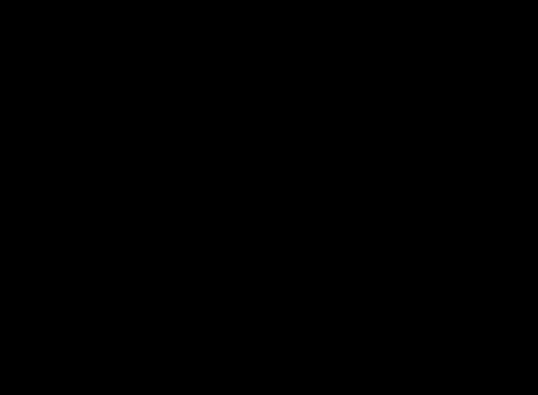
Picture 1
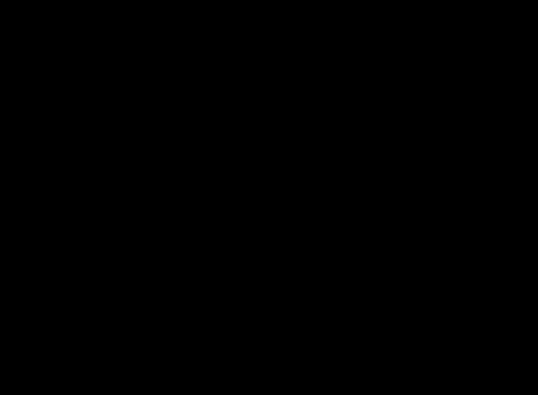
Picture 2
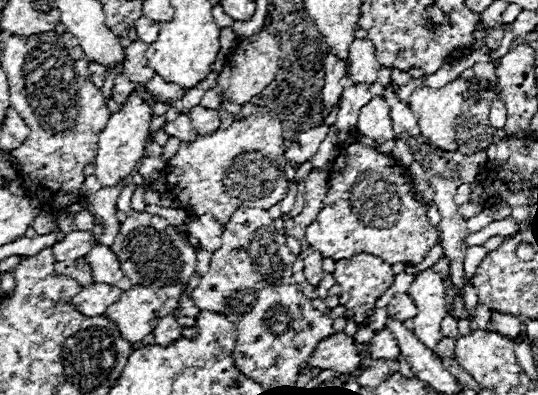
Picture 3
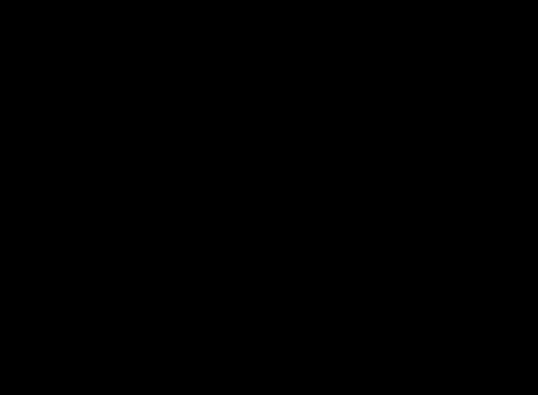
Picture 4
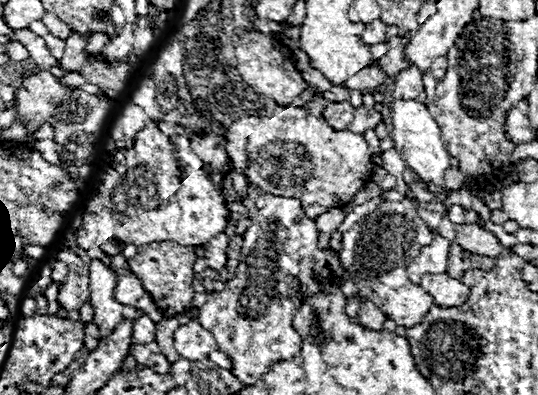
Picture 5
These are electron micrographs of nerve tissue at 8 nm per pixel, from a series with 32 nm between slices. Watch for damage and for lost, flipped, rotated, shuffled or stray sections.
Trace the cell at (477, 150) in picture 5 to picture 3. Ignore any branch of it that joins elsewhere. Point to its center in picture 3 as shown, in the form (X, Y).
(48, 83)

